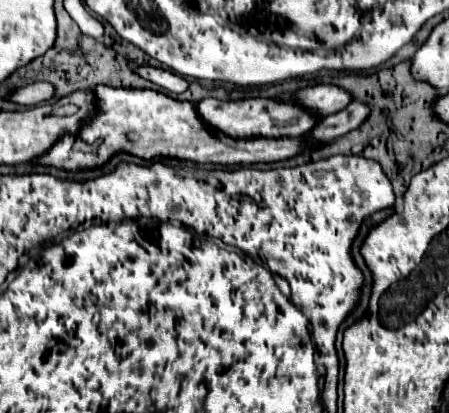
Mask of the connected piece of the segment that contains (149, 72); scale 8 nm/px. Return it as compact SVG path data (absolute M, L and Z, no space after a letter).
M138 66L136 72L146 78L152 80L154 84L158 84L160 88L172 92L172 94L182 94L188 90L188 82L186 78L182 78L180 74L174 74L172 70L166 68L154 68L154 66Z

